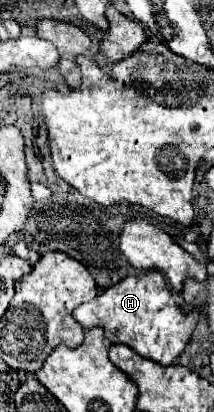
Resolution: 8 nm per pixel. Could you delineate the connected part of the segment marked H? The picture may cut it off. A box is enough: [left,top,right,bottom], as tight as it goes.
[72,270,198,366]

